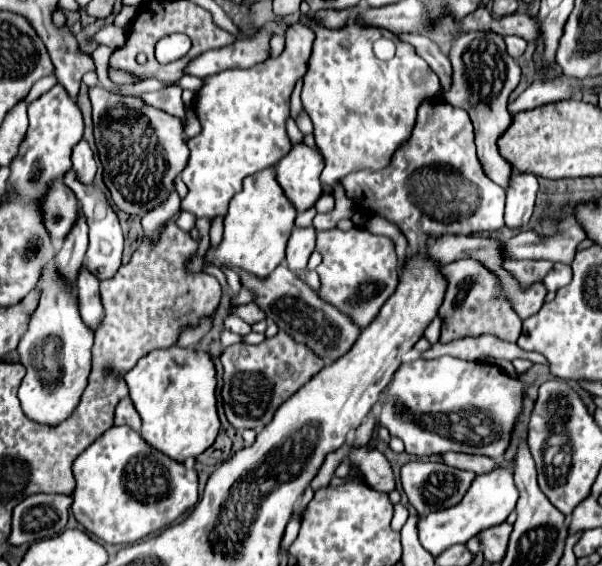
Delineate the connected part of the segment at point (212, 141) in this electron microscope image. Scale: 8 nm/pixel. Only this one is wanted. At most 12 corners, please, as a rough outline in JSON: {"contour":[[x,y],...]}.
{"contour":[[315,35],[205,77],[181,209],[225,215],[289,153],[289,97]]}

